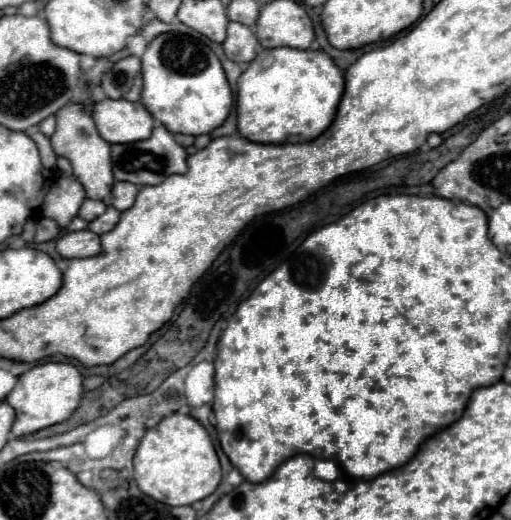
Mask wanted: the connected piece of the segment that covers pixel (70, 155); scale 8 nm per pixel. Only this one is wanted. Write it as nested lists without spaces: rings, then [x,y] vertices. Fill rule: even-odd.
[[[69,102],[57,112],[57,130],[49,140],[55,154],[65,156],[71,162],[73,176],[77,176],[77,180],[83,184],[87,198],[107,200],[107,196],[111,196],[111,188],[115,182],[111,172],[111,144],[97,134],[93,118],[81,104]]]

